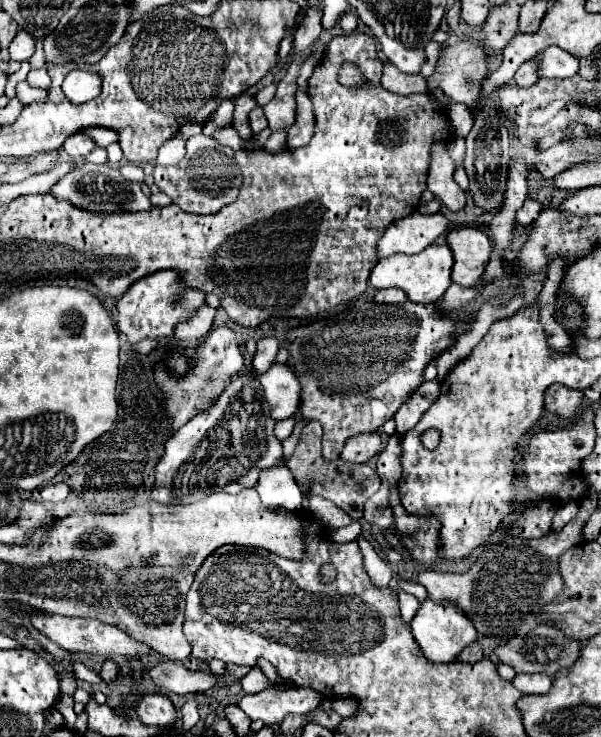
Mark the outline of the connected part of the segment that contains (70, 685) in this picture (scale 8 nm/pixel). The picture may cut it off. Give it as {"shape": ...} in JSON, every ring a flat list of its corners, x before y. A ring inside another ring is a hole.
{"shape":[[63,672,59,677,61,694,73,696,77,689,77,682,74,675,70,672]]}

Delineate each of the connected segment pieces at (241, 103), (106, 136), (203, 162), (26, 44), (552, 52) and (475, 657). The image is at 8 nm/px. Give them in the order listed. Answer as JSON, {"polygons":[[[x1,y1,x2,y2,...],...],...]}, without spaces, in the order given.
{"polygons":[[[240,94,238,98,234,98,234,118,232,118,232,126,238,130,238,134,244,138,244,140,250,140,252,138,252,130,250,126,246,124,246,118,250,114,250,110,254,110,258,106,254,94]],[[86,128,86,134,90,134,90,138,94,138,94,142,100,146,100,148,106,148,108,144,112,142,118,142,118,132,112,132,110,128]],[[192,136,186,140,186,156,176,166,156,166,154,184,160,192,168,194,174,204,190,214,210,214,238,198,242,186,240,166,236,164,234,150,222,146,212,136]],[[18,30,16,38,8,46,8,52,10,52,10,60,18,60,18,62,28,60,34,54,34,38,28,32]],[[548,46,534,56,540,78,570,78,578,72,578,58,566,54,558,46]],[[472,642,468,644,460,654,458,654,458,662,466,662,466,664,472,664,472,662,478,662,482,660,482,646,478,642]]]}

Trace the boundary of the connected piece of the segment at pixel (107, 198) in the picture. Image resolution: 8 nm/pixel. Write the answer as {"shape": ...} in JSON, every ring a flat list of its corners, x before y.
{"shape":[[82,164,76,166,72,172,68,172,64,178,60,178,52,188,50,194,54,194,56,198,68,200,74,206,82,206,84,210,94,210,94,212,104,212,104,214,112,214,112,212,122,212,122,210,130,210,130,212,140,212,140,210,150,210,152,204,148,200,148,196,142,194,140,186,134,182,128,182,120,176,116,166,110,164]]}

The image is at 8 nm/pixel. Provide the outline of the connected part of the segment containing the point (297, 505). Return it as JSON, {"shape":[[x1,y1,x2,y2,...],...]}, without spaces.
{"shape":[[276,464,260,474,256,486,262,504,266,508,280,508,280,510,302,510,304,494,294,482,294,476,286,470,284,464]]}

